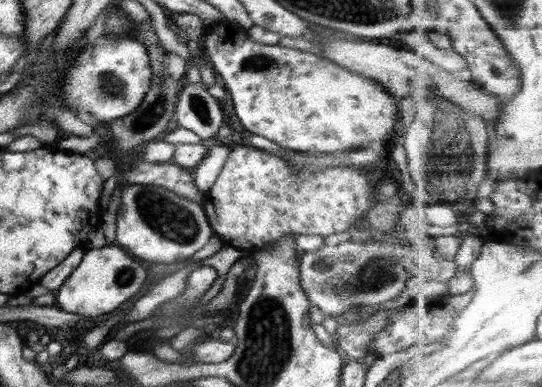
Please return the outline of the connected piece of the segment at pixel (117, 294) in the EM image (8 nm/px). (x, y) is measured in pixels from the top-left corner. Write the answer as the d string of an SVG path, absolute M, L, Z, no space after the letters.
M106 244L100 248L86 246L78 268L54 292L55 305L62 311L96 319L132 299L144 289L149 279L149 271L145 271L137 259L117 244Z

